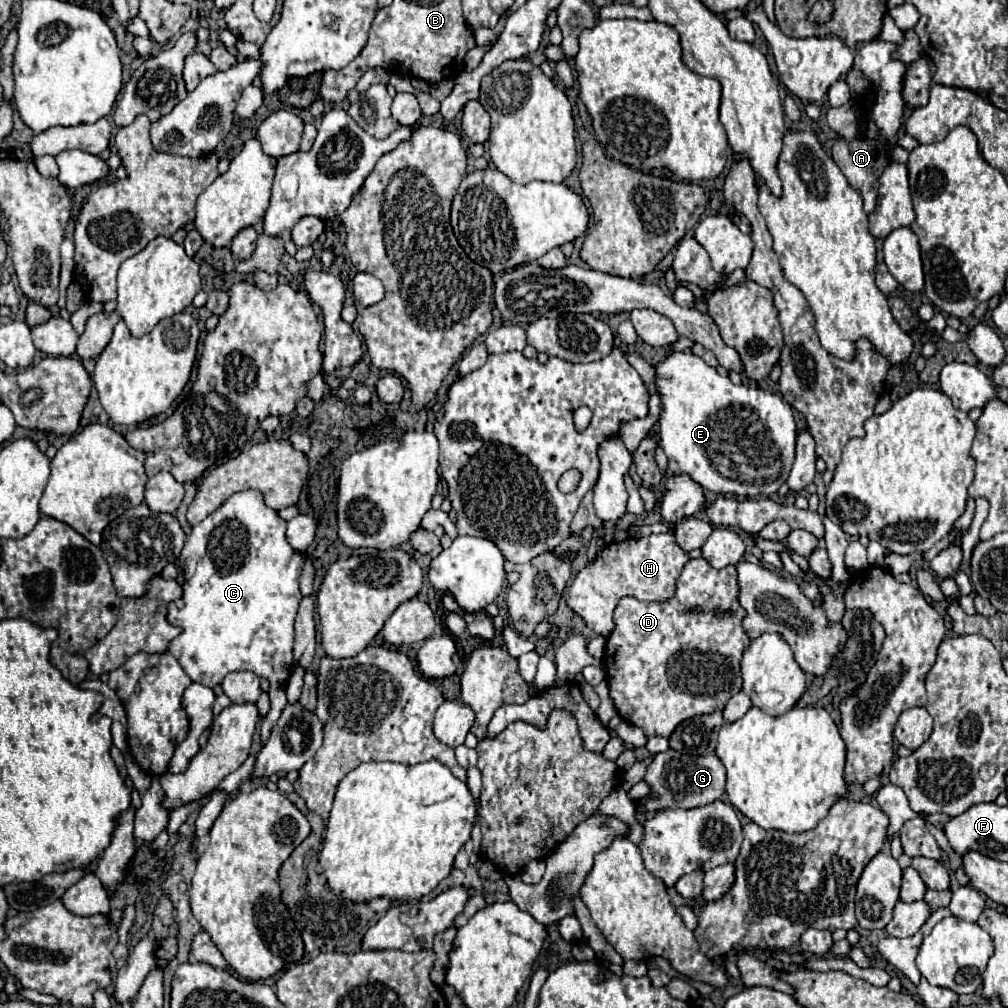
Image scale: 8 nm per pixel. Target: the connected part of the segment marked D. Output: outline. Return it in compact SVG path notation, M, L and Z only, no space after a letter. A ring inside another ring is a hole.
M704 558L688 560L672 598L664 602L640 602L636 598L622 598L614 610L616 628L608 636L602 666L610 688L610 700L622 720L640 726L646 736L670 736L674 728L692 716L722 710L728 700L742 690L740 660L750 646L740 622L744 608L738 604L736 568L726 566L714 570Z

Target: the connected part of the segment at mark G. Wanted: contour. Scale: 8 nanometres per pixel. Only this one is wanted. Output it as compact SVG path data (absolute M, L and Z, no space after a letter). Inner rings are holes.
M676 750L658 752L654 754L654 760L648 764L644 774L644 782L650 786L650 794L656 794L656 798L648 798L648 802L644 802L644 814L640 814L640 810L634 814L636 822L652 818L656 810L668 810L668 808L692 810L696 806L706 806L708 802L714 802L724 794L724 780L726 780L726 770L722 762L716 758L716 754L690 756Z

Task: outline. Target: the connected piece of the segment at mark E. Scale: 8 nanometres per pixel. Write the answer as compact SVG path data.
M676 352L676 354L670 354L666 356L662 362L658 362L658 368L656 368L656 388L662 396L662 416L660 416L660 422L658 422L658 432L660 432L660 446L662 450L666 452L668 456L668 470L666 474L672 476L672 474L688 474L694 482L698 482L702 488L706 490L712 490L716 494L722 494L722 496L738 496L738 498L760 498L760 496L770 496L774 492L778 492L778 488L786 482L788 474L790 474L790 468L792 468L792 462L794 462L794 450L796 450L796 420L794 420L794 414L792 414L792 408L788 402L784 402L778 394L772 394L772 392L764 392L756 386L744 386L744 384L732 384L728 376L720 376L716 372L716 368L708 366L702 358L694 356L694 354L686 354L686 352Z

